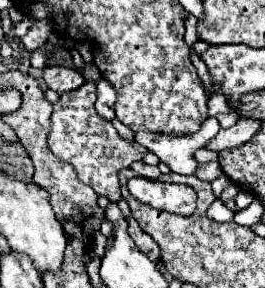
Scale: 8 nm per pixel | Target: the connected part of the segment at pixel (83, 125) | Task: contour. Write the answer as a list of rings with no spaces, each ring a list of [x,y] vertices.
[[[84,82],[78,90],[60,96],[52,112],[52,130],[48,146],[60,160],[74,166],[80,182],[92,186],[98,196],[106,196],[110,202],[118,202],[122,198],[118,184],[118,170],[130,166],[136,160],[142,160],[142,156],[148,150],[142,148],[138,142],[122,140],[116,128],[98,116],[94,102],[96,102],[94,82]]]

